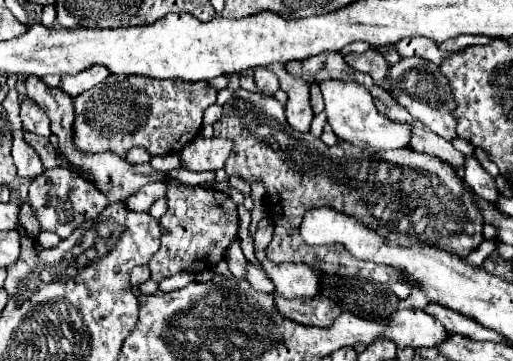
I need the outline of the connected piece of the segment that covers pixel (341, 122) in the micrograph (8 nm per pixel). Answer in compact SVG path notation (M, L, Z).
M322 81L320 91L324 97L324 105L326 105L324 111L328 115L328 123L342 141L348 141L348 143L362 147L362 149L372 147L376 151L378 149L398 149L398 147L408 145L410 125L392 123L388 117L384 117L374 107L370 93L362 85L348 83L348 81Z

